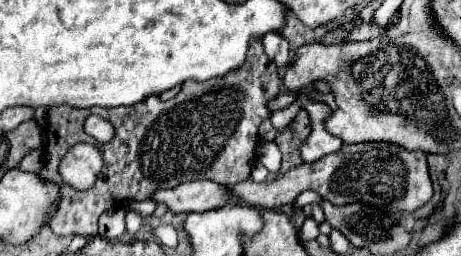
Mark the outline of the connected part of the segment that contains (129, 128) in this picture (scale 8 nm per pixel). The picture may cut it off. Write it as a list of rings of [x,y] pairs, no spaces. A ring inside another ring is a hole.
[[[250,40],[244,66],[204,82],[188,80],[182,84],[182,90],[166,102],[158,96],[148,96],[136,106],[120,108],[94,106],[82,110],[68,104],[50,108],[50,120],[46,124],[46,166],[40,176],[54,182],[60,160],[78,142],[98,146],[102,150],[104,168],[96,184],[86,192],[76,192],[68,188],[68,184],[62,184],[60,208],[48,220],[48,226],[58,236],[90,236],[98,232],[98,216],[104,210],[116,208],[124,200],[150,200],[156,188],[174,188],[200,178],[210,178],[226,186],[248,180],[256,162],[258,126],[270,118],[266,104],[278,92],[280,78],[276,64],[268,60],[260,40]],[[88,114],[110,120],[116,128],[116,138],[108,144],[100,144],[88,136],[84,132]],[[142,162],[148,162],[148,172],[144,172]]]

